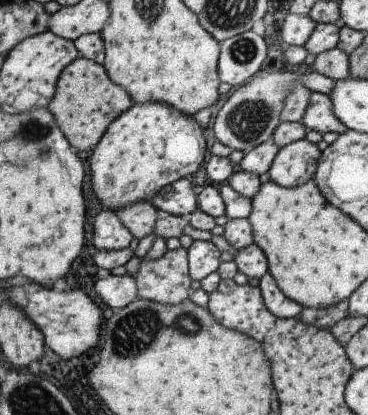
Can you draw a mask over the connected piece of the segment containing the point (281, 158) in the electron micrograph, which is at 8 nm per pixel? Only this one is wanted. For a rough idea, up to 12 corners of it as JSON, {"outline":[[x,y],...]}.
{"outline":[[306,137],[280,148],[269,168],[281,187],[314,179],[321,157]]}

